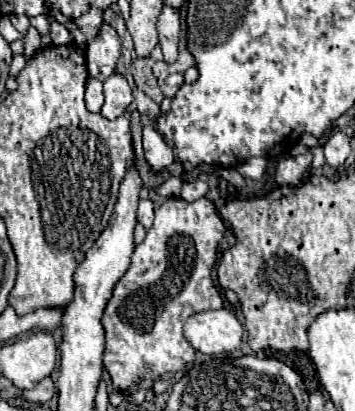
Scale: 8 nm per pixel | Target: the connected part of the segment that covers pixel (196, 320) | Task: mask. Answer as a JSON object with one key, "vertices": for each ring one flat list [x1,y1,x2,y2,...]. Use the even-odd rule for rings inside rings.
{"vertices":[[207,310,193,314,185,324,185,338,203,354,231,354,239,350,243,326,229,310]]}

